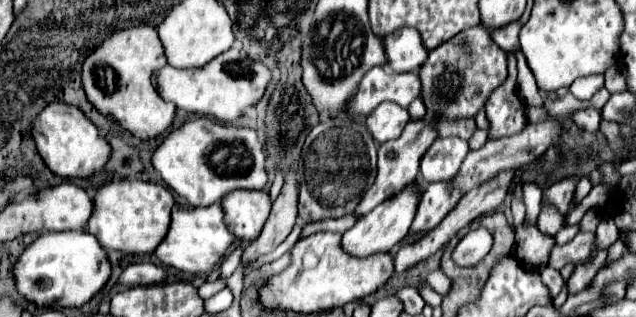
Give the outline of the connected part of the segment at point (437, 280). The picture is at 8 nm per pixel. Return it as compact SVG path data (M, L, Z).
M428 275L426 283L440 295L446 295L450 291L450 285L452 285L452 281L446 275Z

